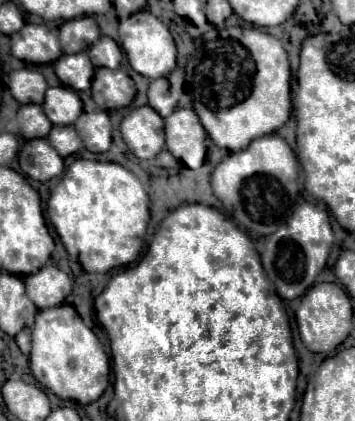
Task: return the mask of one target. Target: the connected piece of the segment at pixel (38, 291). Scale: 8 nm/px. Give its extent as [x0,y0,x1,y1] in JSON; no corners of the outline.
[24,265,72,309]

